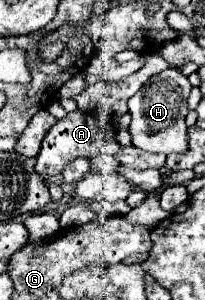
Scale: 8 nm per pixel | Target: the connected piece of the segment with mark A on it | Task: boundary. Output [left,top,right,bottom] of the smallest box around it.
[35,110,120,178]

